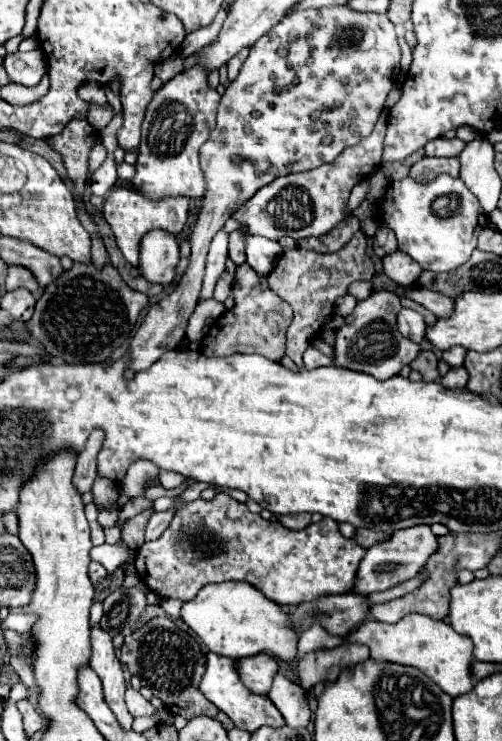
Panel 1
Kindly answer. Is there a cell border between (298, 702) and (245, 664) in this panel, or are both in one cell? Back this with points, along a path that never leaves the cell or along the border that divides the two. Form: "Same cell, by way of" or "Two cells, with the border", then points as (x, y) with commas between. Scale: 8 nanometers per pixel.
Two cells, with the border (268, 696), (269, 690), (272, 688), (273, 678), (281, 672)

